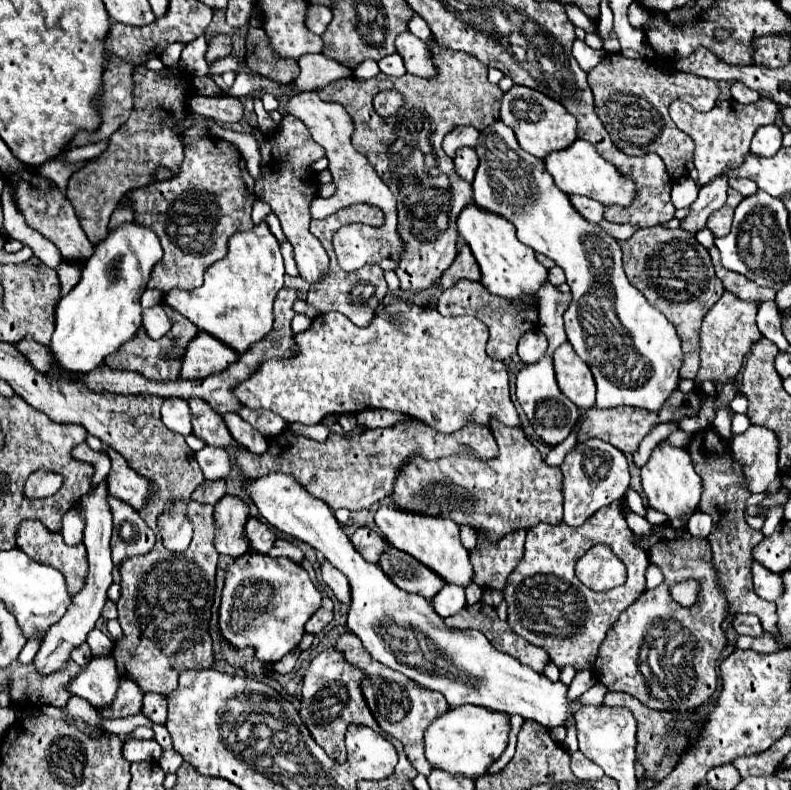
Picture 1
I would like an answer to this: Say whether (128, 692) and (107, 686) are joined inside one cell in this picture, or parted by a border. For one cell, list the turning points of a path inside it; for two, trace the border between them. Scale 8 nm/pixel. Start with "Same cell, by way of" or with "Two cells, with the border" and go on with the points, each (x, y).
Two cells, with the border (98, 711), (108, 708), (113, 703), (113, 700), (117, 695), (120, 679), (122, 677)

